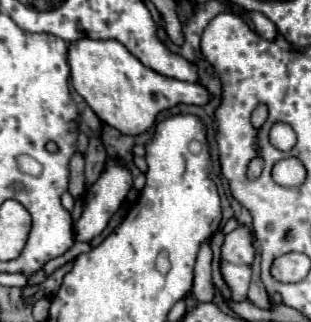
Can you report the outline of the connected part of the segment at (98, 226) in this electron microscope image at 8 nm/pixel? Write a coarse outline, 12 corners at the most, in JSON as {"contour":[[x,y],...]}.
{"contour":[[110,159],[88,187],[76,241],[100,235],[132,187],[132,175]]}

